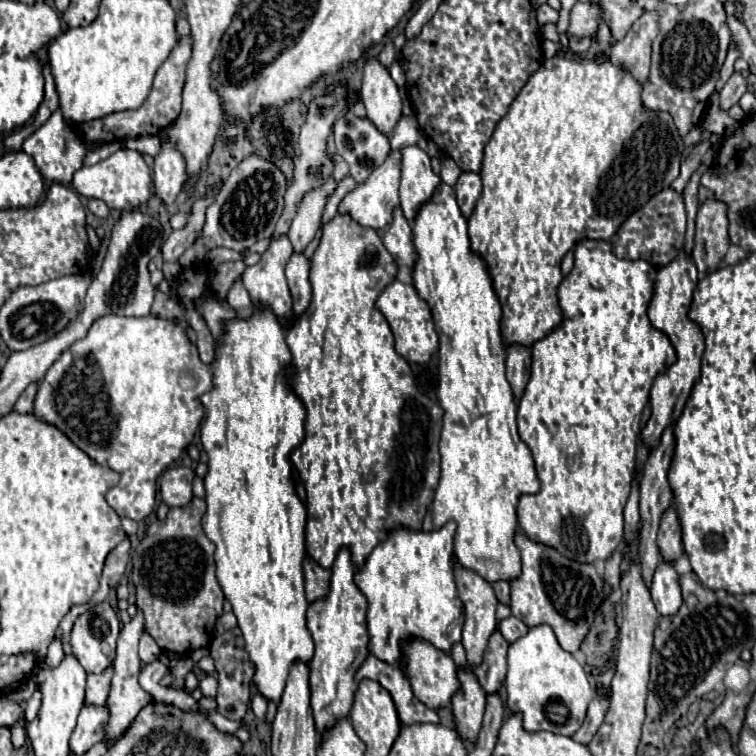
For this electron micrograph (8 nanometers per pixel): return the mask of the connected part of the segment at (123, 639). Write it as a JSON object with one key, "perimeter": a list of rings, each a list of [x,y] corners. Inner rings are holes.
{"perimeter":[[[142,613],[132,617],[120,631],[118,637],[118,655],[114,659],[114,677],[112,677],[112,689],[108,695],[108,711],[110,711],[110,723],[108,723],[108,731],[106,731],[106,739],[114,741],[116,737],[120,737],[136,719],[136,715],[140,713],[142,707],[146,707],[148,703],[152,703],[152,695],[148,695],[140,683],[138,683],[138,675],[142,669],[142,661],[138,657],[138,641],[144,633],[144,617]]]}

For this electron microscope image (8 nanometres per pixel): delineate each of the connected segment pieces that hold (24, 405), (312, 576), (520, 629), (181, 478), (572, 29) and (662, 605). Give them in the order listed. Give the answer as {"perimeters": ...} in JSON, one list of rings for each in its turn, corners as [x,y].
{"perimeters":[[[[30,385],[16,401],[14,411],[20,415],[30,415],[32,413],[32,403],[34,403],[34,395],[36,395],[36,385]]],[[[310,557],[304,561],[304,583],[306,583],[306,599],[308,603],[322,601],[330,589],[330,571],[322,569]]],[[[510,615],[510,617],[504,619],[504,621],[500,621],[500,623],[498,623],[498,629],[500,629],[502,637],[504,637],[508,643],[514,643],[516,639],[520,639],[520,637],[524,637],[524,635],[528,633],[528,627],[526,627],[520,619],[516,619],[514,615]]],[[[172,467],[164,471],[160,481],[162,501],[170,507],[184,507],[192,501],[192,481],[194,471],[190,467]]],[[[578,1],[570,11],[570,25],[566,31],[566,37],[592,37],[598,29],[600,17],[600,5],[596,1]]],[[[660,563],[654,579],[652,579],[652,601],[662,617],[676,615],[682,607],[682,595],[680,595],[680,585],[678,585],[678,575],[674,571],[672,563]]]]}

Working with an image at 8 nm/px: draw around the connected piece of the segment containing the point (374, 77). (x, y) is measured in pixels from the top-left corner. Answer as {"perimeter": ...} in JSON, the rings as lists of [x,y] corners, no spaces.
{"perimeter":[[[376,59],[366,61],[364,65],[360,95],[366,105],[368,119],[382,135],[392,137],[394,127],[402,117],[402,99],[388,69]]]}

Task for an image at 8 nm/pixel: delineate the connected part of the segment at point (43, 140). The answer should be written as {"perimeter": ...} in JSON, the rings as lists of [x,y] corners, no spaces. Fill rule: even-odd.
{"perimeter":[[[54,111],[52,117],[48,119],[48,123],[44,123],[38,131],[34,131],[26,141],[24,141],[24,153],[28,153],[38,171],[50,179],[50,181],[60,181],[60,183],[68,183],[72,181],[74,171],[78,171],[82,167],[82,159],[88,153],[86,145],[78,139],[78,135],[72,131],[72,127],[62,119],[60,111]]]}

